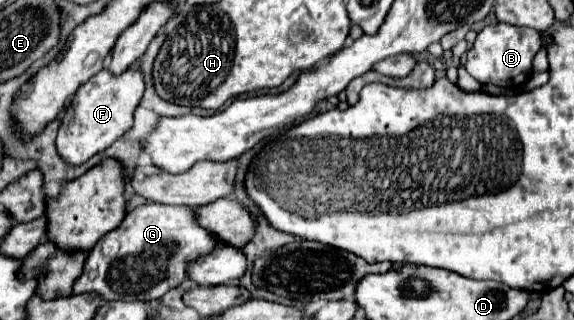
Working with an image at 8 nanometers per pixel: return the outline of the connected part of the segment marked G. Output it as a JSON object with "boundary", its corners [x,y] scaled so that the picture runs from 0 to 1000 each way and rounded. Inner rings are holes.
{"boundary":[[[247,638],[213,700],[171,750],[171,763],[150,794],[143,863],[129,881],[125,919],[164,913],[178,938],[275,938],[293,906],[314,894],[321,875],[321,838],[334,806],[362,794],[376,769],[369,731],[359,731],[341,694],[334,650],[289,644],[289,638]]]}

